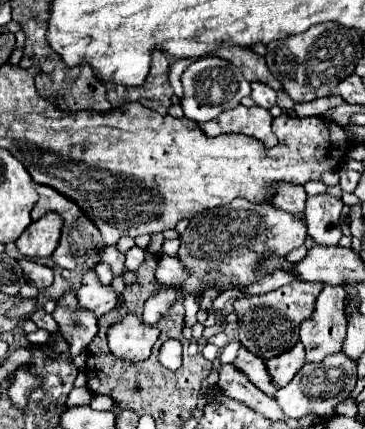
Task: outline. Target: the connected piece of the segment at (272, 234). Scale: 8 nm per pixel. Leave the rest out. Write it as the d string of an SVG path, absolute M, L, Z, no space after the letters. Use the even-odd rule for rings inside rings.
M236 199L230 205L222 205L210 211L204 211L190 219L188 229L180 237L182 245L178 251L178 257L182 263L190 269L190 277L176 287L166 287L158 295L150 297L144 305L144 323L146 325L156 325L160 317L170 309L170 305L176 301L178 293L194 293L196 297L202 295L208 287L214 285L226 285L234 275L240 277L240 285L252 285L254 279L254 269L260 263L262 251L272 251L278 257L286 257L292 249L300 247L306 241L306 225L302 219L292 217L290 213L276 209L270 203L256 205L246 199ZM222 255L222 257L214 257ZM208 271L220 271L222 277L214 283L204 285L204 275Z

